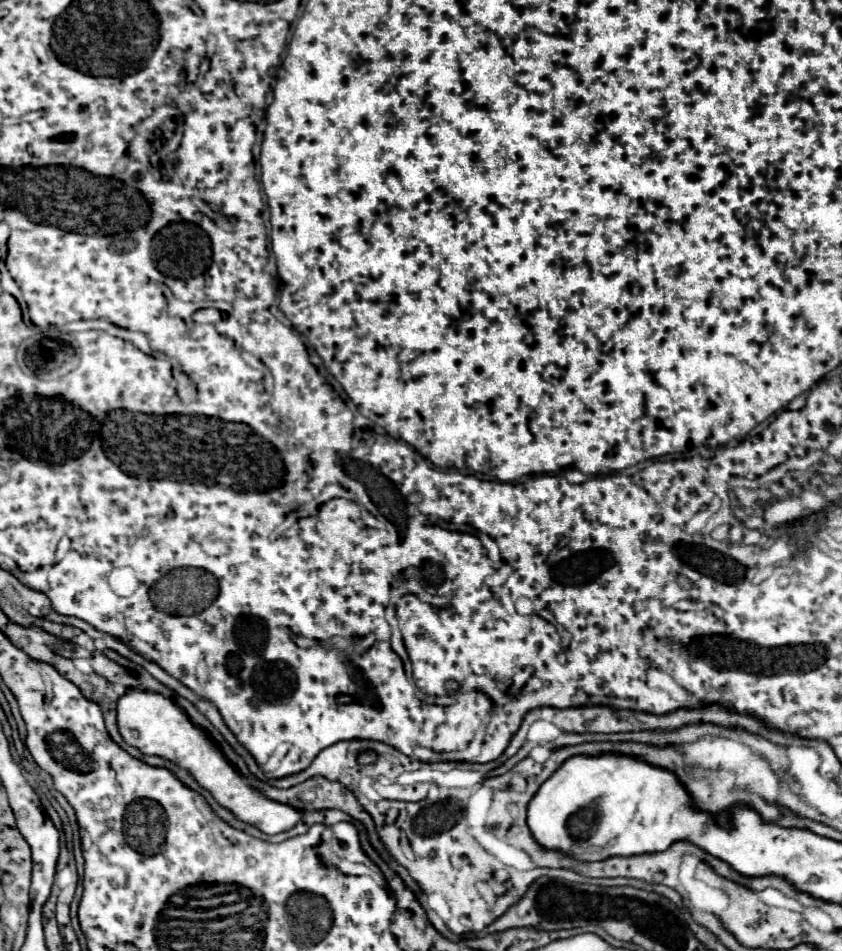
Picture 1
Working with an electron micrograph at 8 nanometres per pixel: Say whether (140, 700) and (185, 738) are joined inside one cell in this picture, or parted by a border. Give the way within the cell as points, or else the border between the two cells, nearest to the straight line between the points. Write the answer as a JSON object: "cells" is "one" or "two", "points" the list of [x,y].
{"cells":"one","points":[[159,724]]}

